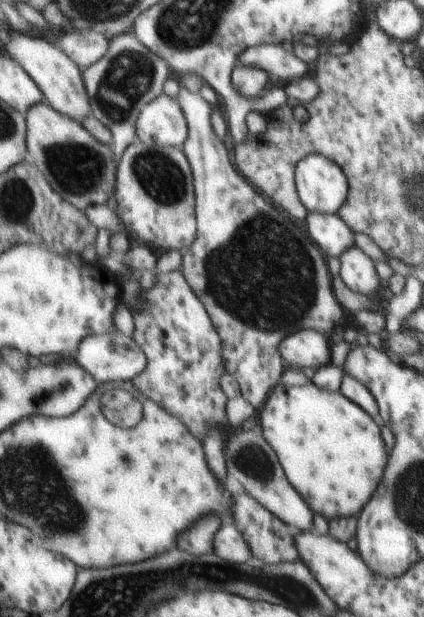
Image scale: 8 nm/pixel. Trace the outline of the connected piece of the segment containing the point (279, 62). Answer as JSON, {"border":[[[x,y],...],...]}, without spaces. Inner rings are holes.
{"border":[[[281,44],[250,47],[238,55],[237,62],[237,65],[263,70],[272,82],[284,80],[288,83],[292,79],[312,74],[312,64],[306,64]]]}

